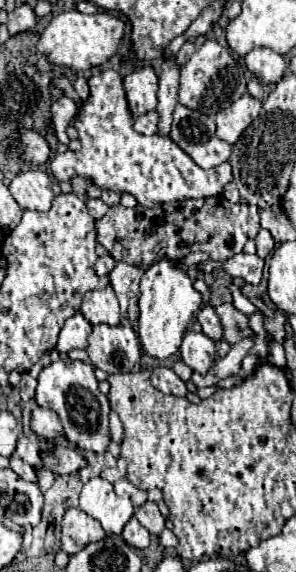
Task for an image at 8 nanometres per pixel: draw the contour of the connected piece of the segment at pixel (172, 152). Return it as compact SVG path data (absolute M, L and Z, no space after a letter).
M113 69L99 71L89 79L89 99L85 99L73 119L79 131L81 149L55 155L51 173L57 181L71 181L73 177L89 179L99 189L117 193L131 193L143 207L159 207L163 203L181 199L201 199L221 195L223 187L233 179L231 165L221 163L203 171L195 161L167 135L141 135L133 129L133 113L127 103L121 75Z

